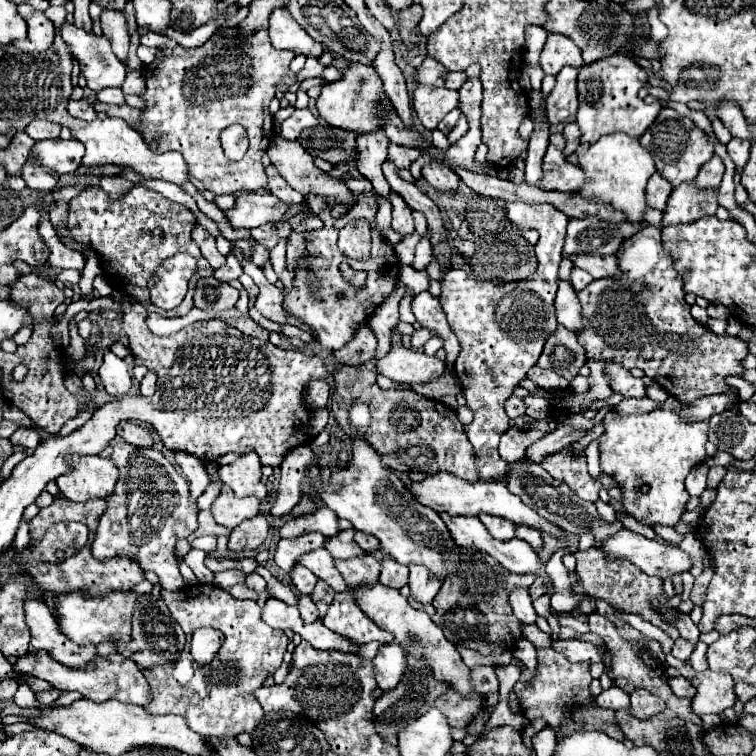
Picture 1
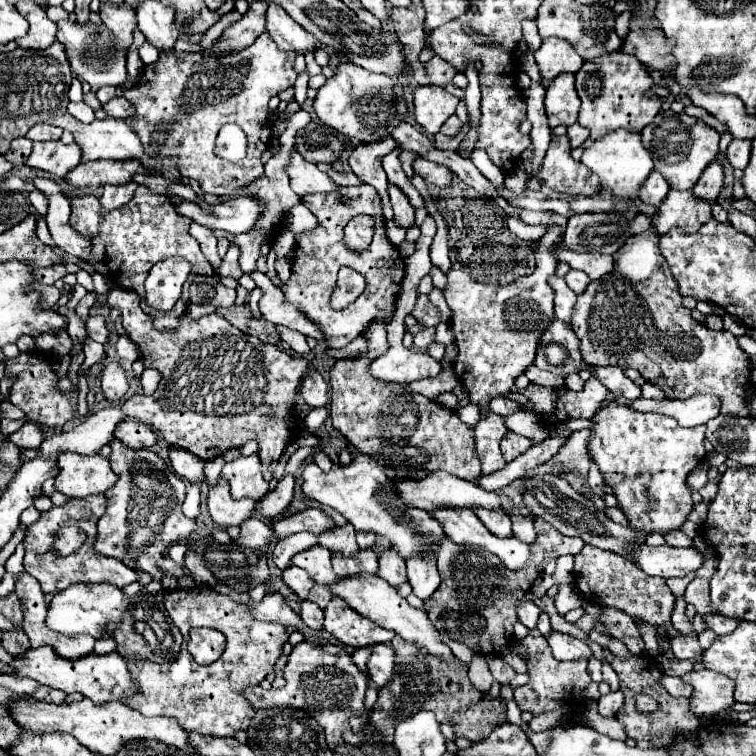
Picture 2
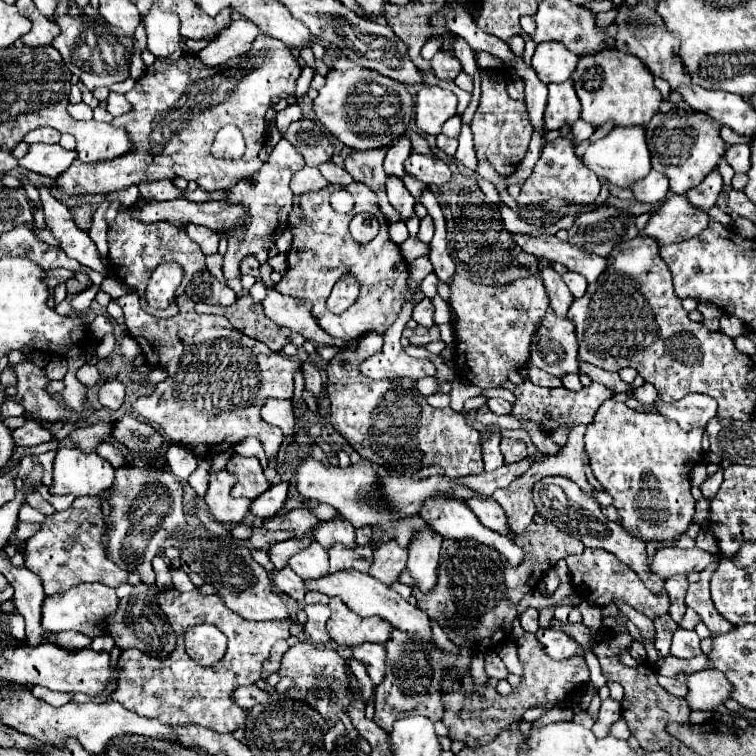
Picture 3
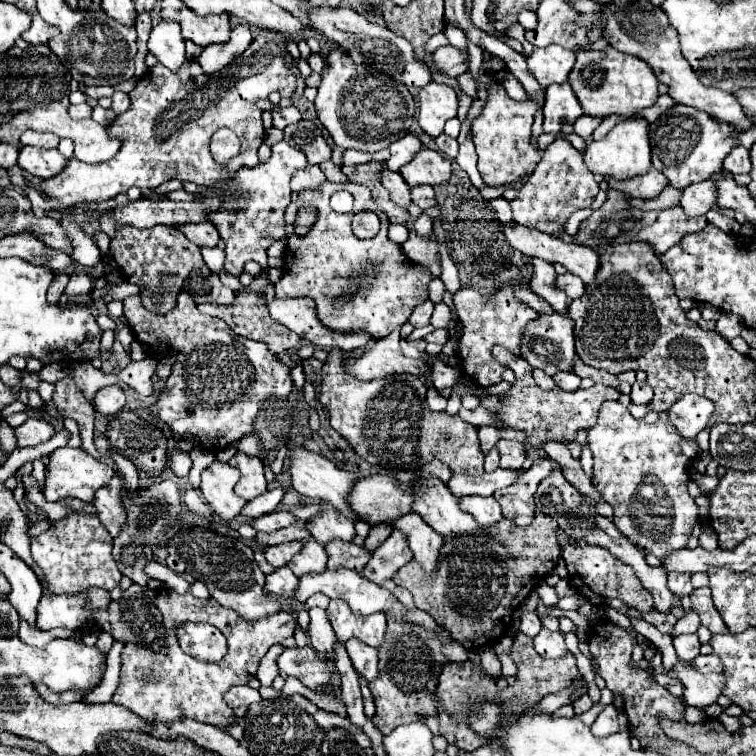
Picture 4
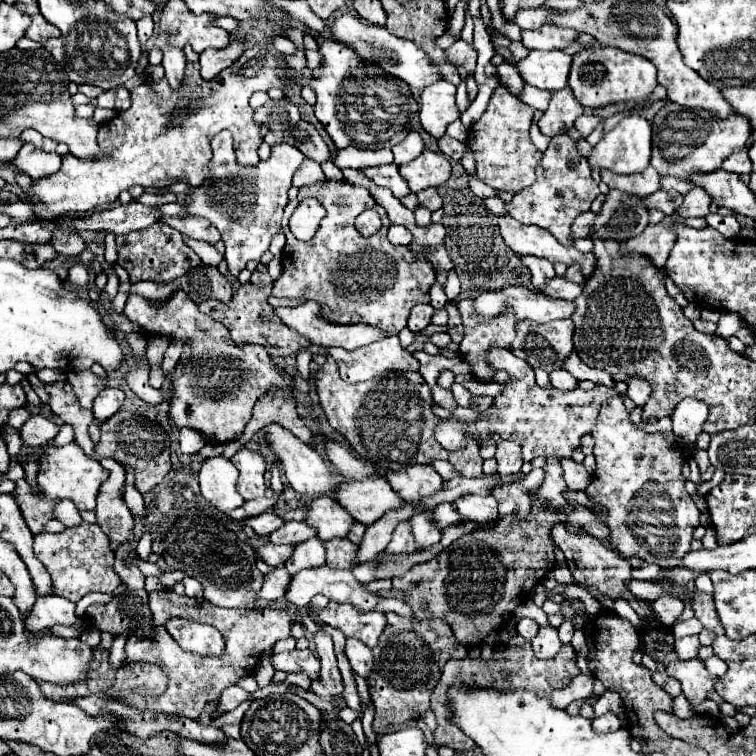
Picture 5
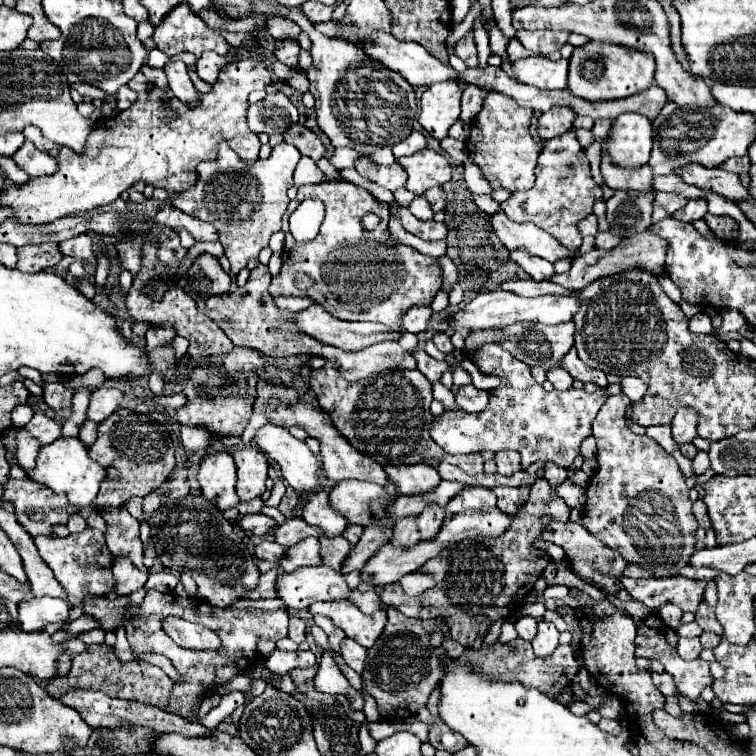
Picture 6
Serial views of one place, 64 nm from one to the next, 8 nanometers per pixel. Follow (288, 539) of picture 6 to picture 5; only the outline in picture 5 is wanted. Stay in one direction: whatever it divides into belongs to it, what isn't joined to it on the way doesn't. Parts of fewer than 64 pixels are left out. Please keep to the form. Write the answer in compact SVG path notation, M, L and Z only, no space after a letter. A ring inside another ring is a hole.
M286 522L282 528L278 528L276 532L270 534L270 542L274 544L300 544L308 538L316 536L316 530L312 526L308 526L306 522Z

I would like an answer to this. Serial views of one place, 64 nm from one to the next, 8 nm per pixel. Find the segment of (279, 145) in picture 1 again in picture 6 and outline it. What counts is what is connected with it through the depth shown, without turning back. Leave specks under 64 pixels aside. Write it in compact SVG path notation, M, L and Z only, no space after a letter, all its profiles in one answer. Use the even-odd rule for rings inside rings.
M300 158L296 170L294 170L294 184L302 186L302 184L320 184L324 182L326 176L318 170L316 162L312 162L310 158Z

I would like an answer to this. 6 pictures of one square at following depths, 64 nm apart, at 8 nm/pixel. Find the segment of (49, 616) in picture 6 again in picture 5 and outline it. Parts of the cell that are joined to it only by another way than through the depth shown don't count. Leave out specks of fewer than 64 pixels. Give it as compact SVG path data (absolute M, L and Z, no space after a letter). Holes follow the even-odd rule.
M42 596L32 606L32 612L24 616L24 628L30 632L42 632L46 628L52 628L56 624L72 626L80 618L74 614L76 604L70 600L64 600L62 596Z

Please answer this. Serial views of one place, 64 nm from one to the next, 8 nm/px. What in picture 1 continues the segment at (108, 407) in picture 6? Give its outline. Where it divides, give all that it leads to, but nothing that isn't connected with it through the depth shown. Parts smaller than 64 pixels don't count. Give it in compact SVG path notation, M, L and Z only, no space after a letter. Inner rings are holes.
M106 352L98 374L100 374L100 380L104 384L104 390L110 396L122 398L124 394L128 394L128 390L132 386L132 376L130 376L128 364L122 358L118 358L112 352Z

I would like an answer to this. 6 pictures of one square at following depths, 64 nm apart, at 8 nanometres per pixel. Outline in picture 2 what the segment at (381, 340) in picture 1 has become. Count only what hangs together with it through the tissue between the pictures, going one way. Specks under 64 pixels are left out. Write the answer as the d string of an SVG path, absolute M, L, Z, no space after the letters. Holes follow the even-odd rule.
M372 322L372 326L364 332L368 336L368 351L363 356L358 356L356 360L336 360L336 364L330 370L330 418L334 428L352 442L358 452L372 456L374 460L380 462L380 466L386 472L394 472L398 478L408 476L414 470L444 470L456 478L464 478L474 482L480 474L480 460L476 456L476 444L472 440L472 428L466 426L456 410L444 408L422 394L412 394L404 390L402 384L394 382L382 382L372 378L368 372L370 360L377 358L388 350L388 341L386 340L386 324Z

